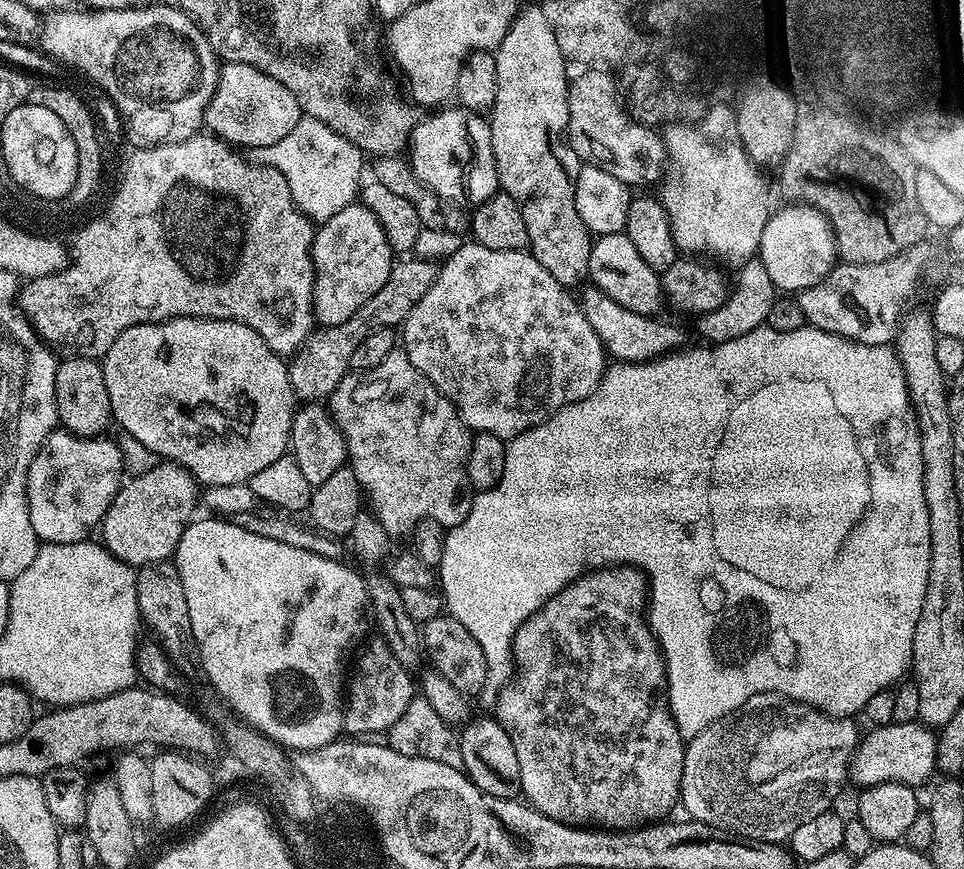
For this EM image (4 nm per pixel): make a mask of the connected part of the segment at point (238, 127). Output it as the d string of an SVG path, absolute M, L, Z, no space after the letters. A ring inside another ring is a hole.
M245 64L223 65L232 76L220 76L224 80L232 80L228 84L228 92L220 92L220 96L212 95L208 107L212 112L228 112L228 120L224 120L224 134L219 139L227 141L229 136L236 136L236 146L254 147L271 146L280 138L290 134L301 120L300 103L274 78L262 74L254 66ZM232 88L244 88L244 92L232 92Z

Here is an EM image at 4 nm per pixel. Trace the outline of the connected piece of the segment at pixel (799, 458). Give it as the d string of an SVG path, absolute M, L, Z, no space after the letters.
M763 326L740 338L735 338L733 341L704 346L706 348L690 349L691 347L689 347L687 350L677 350L667 356L660 357L658 360L649 360L646 364L617 363L612 366L616 368L609 367L605 371L600 385L586 398L573 404L567 404L565 408L559 408L547 420L543 420L537 428L526 430L507 441L506 470L502 470L502 478L490 490L479 493L473 499L470 514L466 514L462 523L447 529L444 550L438 565L438 584L441 584L439 587L442 589L442 600L446 605L447 615L462 622L462 626L466 626L466 630L470 630L470 634L474 634L478 646L482 646L482 654L486 654L488 677L478 696L479 699L484 699L488 706L495 705L496 697L500 695L501 688L514 675L512 639L518 626L522 626L522 622L526 622L526 618L530 618L536 613L552 596L558 595L567 584L577 580L579 576L584 575L589 570L605 566L635 566L650 581L650 607L647 609L646 619L648 627L656 635L656 643L660 645L660 651L664 654L664 668L668 671L668 707L672 717L676 720L681 737L696 736L702 730L706 730L706 726L718 722L726 714L733 712L735 708L742 707L748 700L754 700L757 696L764 695L765 692L781 692L784 696L814 706L827 716L852 718L857 715L855 712L860 714L865 711L867 703L870 702L870 698L874 694L878 694L884 689L891 689L901 679L899 676L903 672L909 671L912 663L914 630L918 626L918 614L922 614L922 604L926 598L928 575L930 574L930 514L926 508L922 442L916 423L916 409L913 408L912 399L908 396L908 383L904 377L900 359L891 347L882 344L859 344L856 340L847 340L811 326L796 328L793 332L779 332L778 329L770 327Z

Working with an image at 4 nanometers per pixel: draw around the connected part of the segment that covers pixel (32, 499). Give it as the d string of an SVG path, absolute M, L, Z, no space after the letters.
M67 430L51 432L48 441L41 446L34 462L30 462L28 471L28 509L30 526L34 526L36 539L45 544L73 544L79 540L87 541L98 525L112 500L119 494L122 481L126 476L126 467L120 445L115 439L89 438L75 436Z

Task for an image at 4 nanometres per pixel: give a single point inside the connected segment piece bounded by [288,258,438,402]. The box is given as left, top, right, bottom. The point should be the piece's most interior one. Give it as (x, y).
(314, 372)

